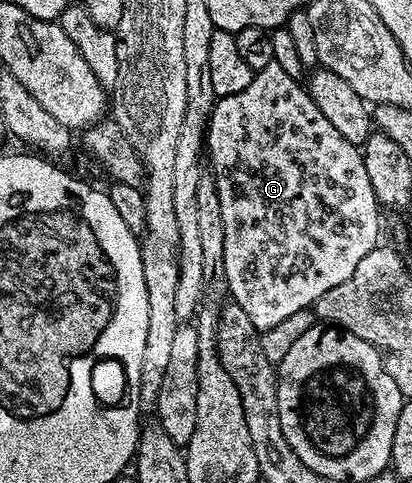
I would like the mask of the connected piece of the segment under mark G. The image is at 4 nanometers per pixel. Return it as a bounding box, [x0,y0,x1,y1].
[206,62,381,333]

